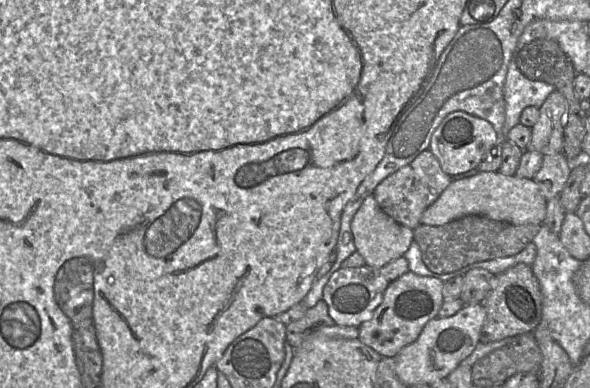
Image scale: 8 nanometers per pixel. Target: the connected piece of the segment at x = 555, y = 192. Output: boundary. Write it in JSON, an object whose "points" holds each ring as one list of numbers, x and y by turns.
{"points":[[563,152,544,155,542,166,533,180,546,201,559,197,572,168,573,163,567,160]]}

